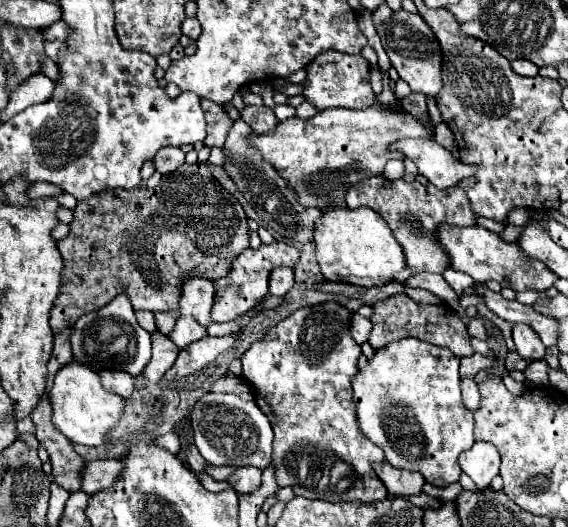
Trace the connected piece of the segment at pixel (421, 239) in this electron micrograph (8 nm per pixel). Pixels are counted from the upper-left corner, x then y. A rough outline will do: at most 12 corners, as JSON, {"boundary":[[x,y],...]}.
{"boundary":[[361,180],[351,210],[383,216],[403,244],[407,266],[437,272],[449,260],[433,232],[473,226],[457,186]]}

